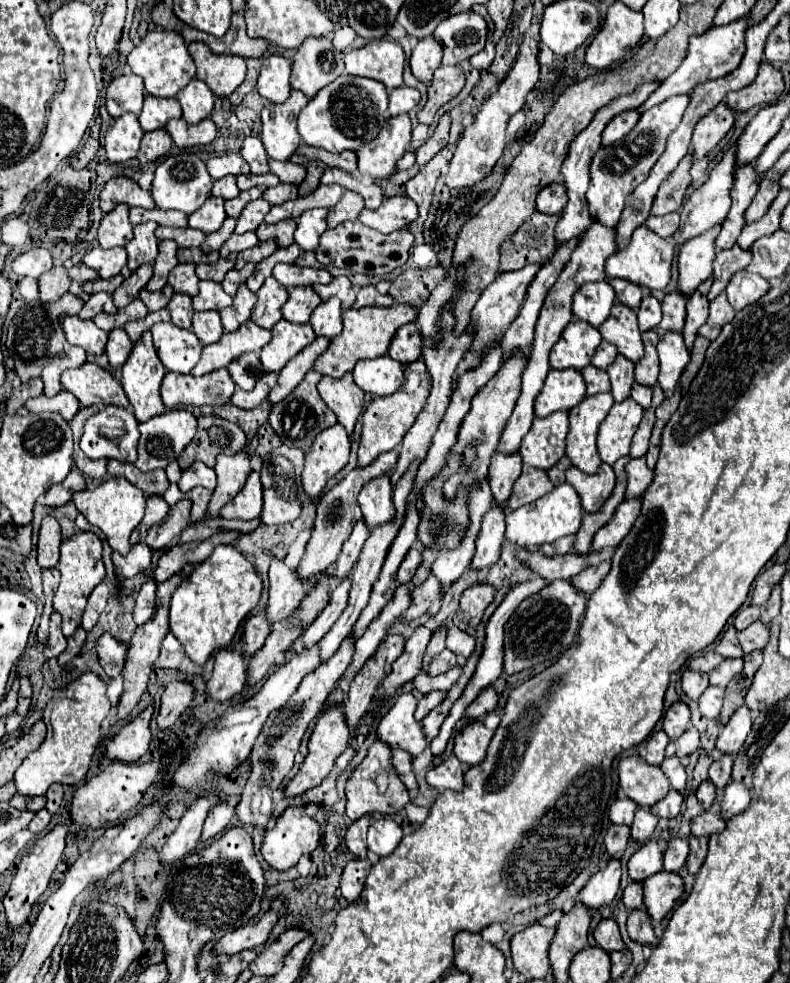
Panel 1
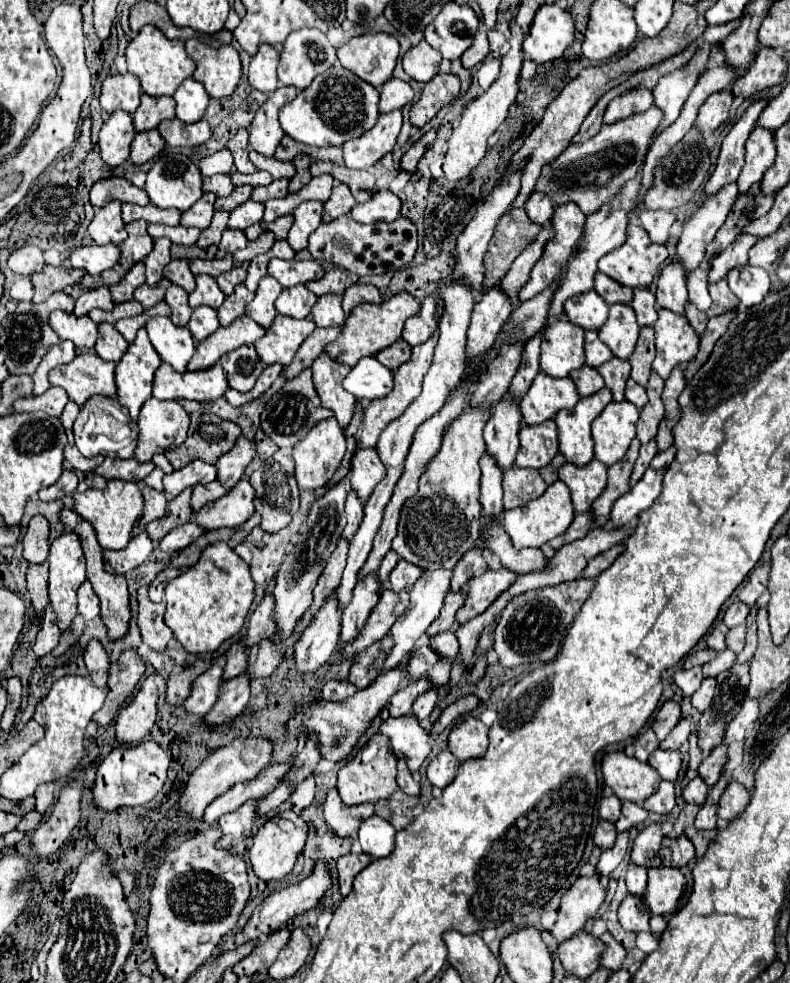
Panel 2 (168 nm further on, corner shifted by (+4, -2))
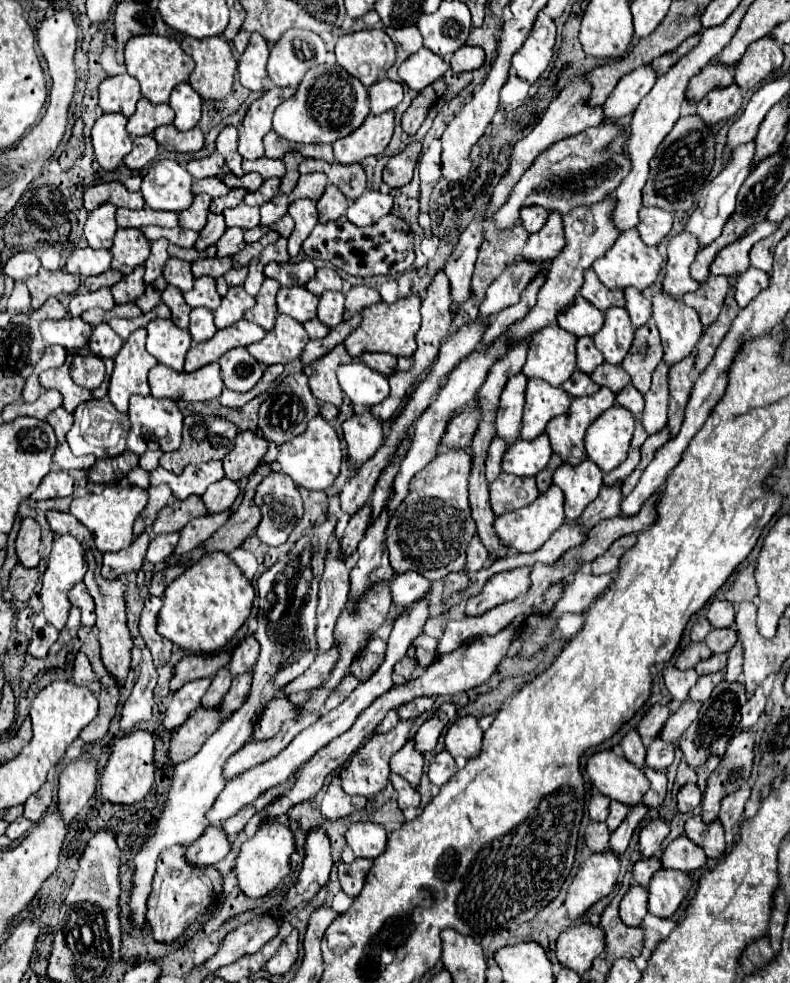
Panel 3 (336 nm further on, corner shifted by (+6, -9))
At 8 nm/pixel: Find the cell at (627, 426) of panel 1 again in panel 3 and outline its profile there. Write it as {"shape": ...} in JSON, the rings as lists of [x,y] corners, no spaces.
{"shape":[[[615,404],[605,410],[585,432],[585,448],[587,456],[603,470],[609,472],[617,468],[629,450],[629,442],[633,438],[635,416]]]}

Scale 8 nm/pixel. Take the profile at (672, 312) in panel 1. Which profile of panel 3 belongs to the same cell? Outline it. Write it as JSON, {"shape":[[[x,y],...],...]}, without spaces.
{"shape":[[[687,230],[669,238],[663,292],[669,292],[671,296],[683,296],[699,288],[699,282],[693,280],[689,272],[689,266],[695,260],[695,254],[699,250],[697,244],[699,244],[697,238]]]}

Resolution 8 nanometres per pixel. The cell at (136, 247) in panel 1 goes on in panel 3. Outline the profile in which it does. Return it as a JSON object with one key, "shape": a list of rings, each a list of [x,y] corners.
{"shape":[[[119,228],[111,246],[111,254],[113,254],[111,268],[123,274],[129,274],[133,272],[135,266],[147,260],[149,240],[137,228],[125,228],[125,230]]]}

